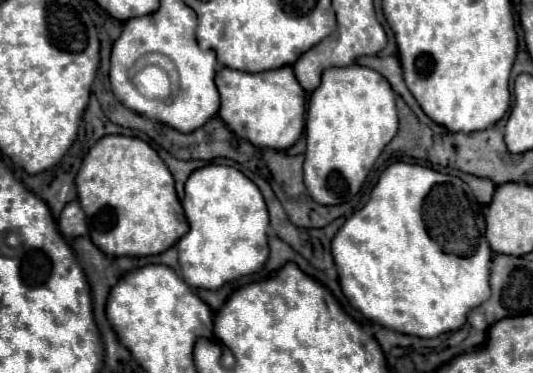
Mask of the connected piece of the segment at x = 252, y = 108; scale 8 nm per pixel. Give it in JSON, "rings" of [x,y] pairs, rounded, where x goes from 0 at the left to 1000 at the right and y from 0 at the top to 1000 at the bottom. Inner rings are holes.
{"rings":[[[417,180],[405,196],[413,249],[413,314],[450,367],[495,399],[548,394],[570,346],[570,239],[559,228],[548,180],[510,185],[499,196],[462,196]]]}

